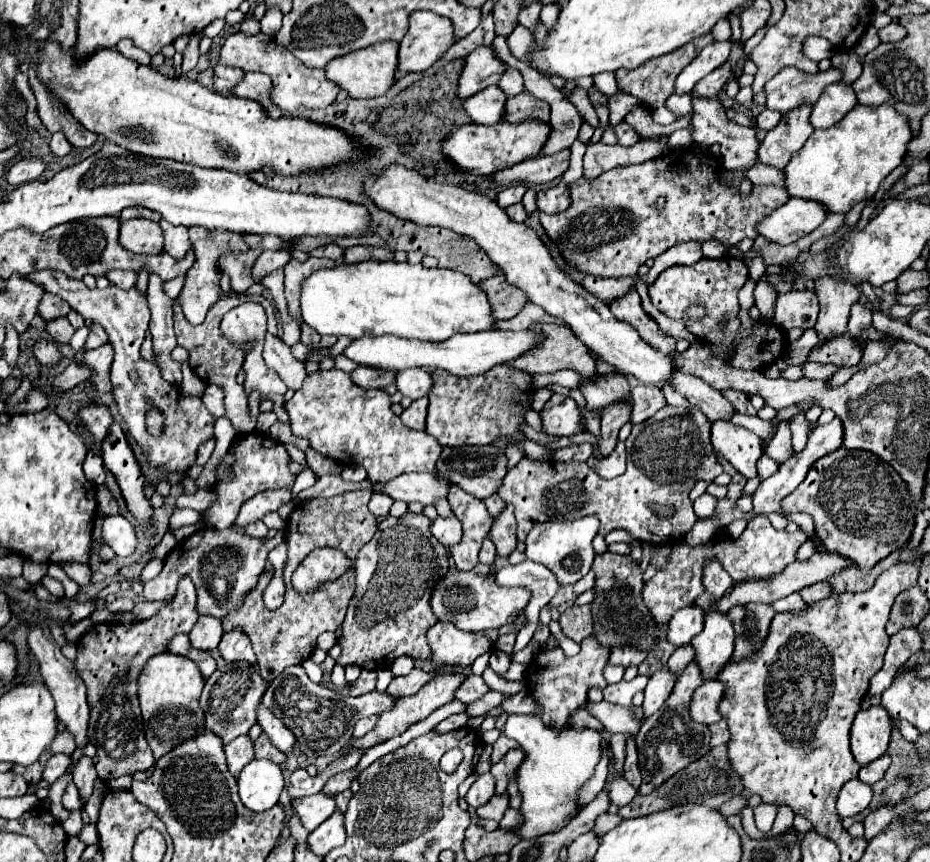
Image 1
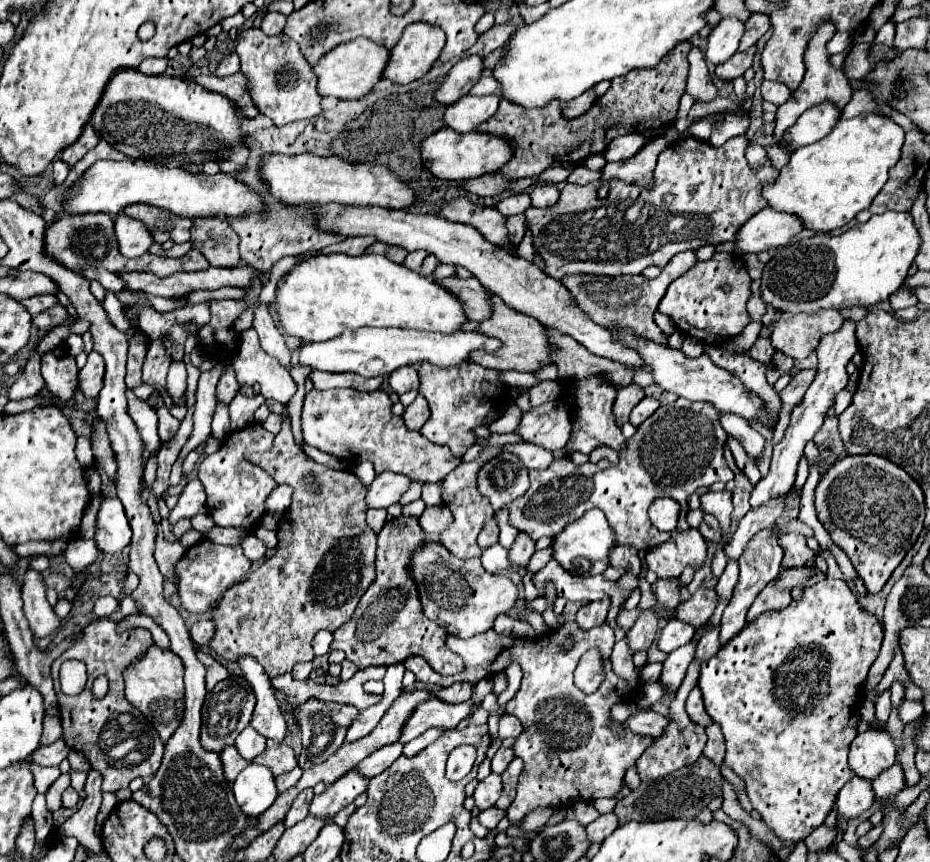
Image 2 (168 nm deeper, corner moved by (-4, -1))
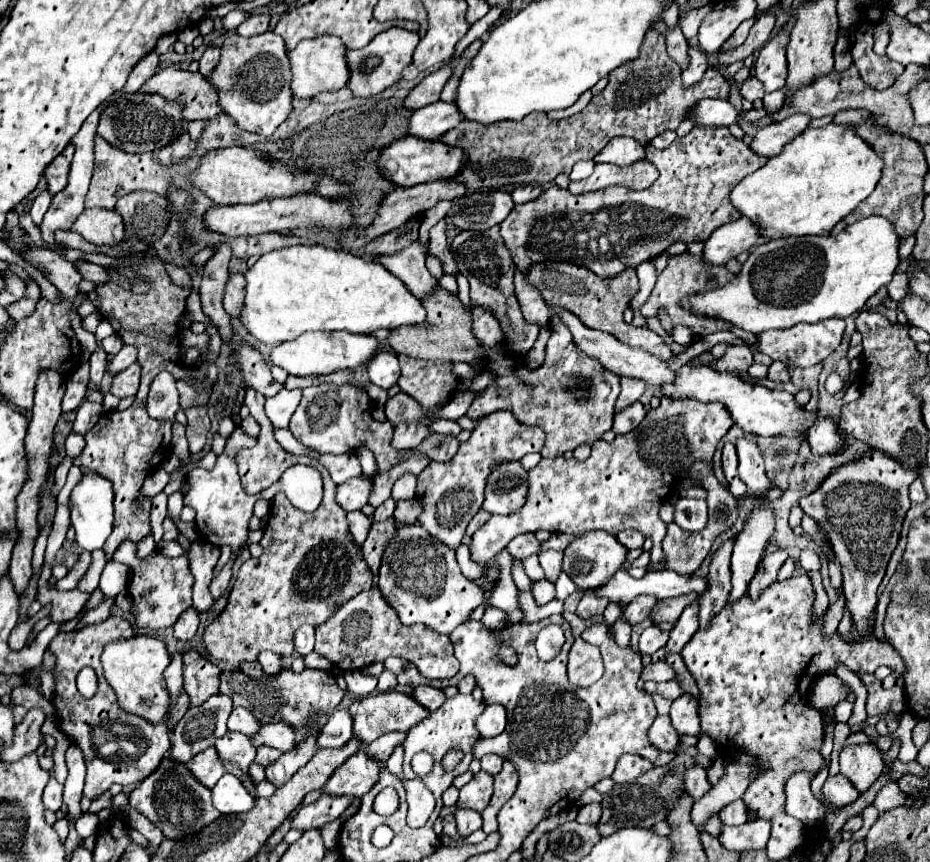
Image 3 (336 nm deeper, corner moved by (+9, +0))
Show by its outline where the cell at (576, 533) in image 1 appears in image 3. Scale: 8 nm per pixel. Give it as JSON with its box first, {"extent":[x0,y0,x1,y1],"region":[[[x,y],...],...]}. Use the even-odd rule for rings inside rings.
{"extent":[561,530,627,590],"region":[[[593,530],[593,532],[585,532],[585,534],[575,536],[567,544],[567,548],[563,550],[561,570],[571,576],[571,580],[577,584],[577,588],[591,590],[591,588],[605,584],[607,578],[619,570],[619,566],[625,560],[625,554],[627,554],[627,548],[621,546],[615,536],[605,534],[605,530]]]}

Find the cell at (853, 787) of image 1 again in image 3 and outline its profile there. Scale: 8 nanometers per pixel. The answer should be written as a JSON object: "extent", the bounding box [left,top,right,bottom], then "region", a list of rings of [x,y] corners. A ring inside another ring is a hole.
{"extent":[823,774,859,808],"region":[[[841,774],[827,778],[827,782],[823,786],[823,794],[829,804],[839,806],[839,808],[847,806],[859,798],[859,790]]]}

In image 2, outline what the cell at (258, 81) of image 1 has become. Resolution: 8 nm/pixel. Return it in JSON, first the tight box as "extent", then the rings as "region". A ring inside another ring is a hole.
{"extent":[186,73,260,119],"region":[[[234,73],[234,75],[228,75],[228,77],[216,77],[216,75],[196,75],[196,77],[188,77],[186,79],[192,79],[196,83],[200,83],[202,87],[206,87],[208,91],[214,91],[214,93],[220,93],[224,97],[228,97],[236,111],[248,119],[256,117],[260,111],[254,107],[254,103],[250,103],[250,93],[246,91],[246,79],[242,79],[242,73]]]}

